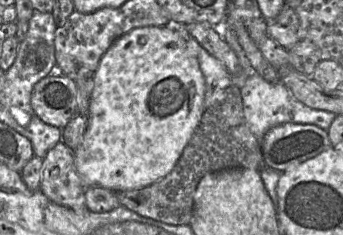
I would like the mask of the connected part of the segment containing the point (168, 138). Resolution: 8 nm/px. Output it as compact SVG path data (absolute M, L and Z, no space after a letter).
M146 26L135 28L119 37L102 56L93 75L93 90L89 104L89 123L82 143L74 152L75 168L84 187L100 186L111 191L125 191L149 186L171 172L180 158L185 146L190 141L204 112L205 79L197 58L187 47L190 37L185 28L175 29L170 26Z

